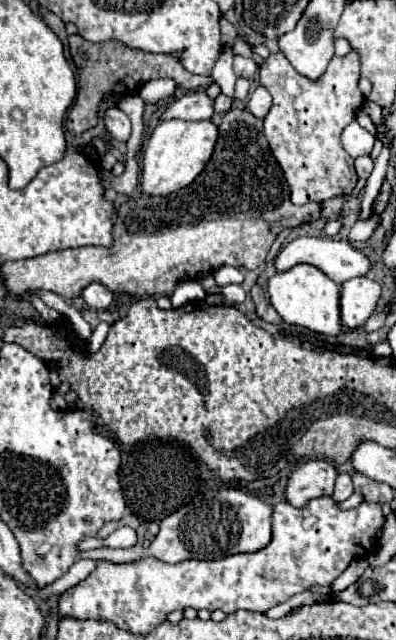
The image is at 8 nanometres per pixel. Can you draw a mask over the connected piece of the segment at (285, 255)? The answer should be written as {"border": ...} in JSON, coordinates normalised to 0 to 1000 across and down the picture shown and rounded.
{"border":[[[750,370],[745,377],[730,377],[710,395],[694,402],[694,420],[725,423],[750,411],[780,411],[811,420],[831,436],[846,442],[871,442],[876,436],[922,430],[932,423],[932,405],[886,386],[881,377],[846,377],[846,373],[811,373],[811,370]]]}

